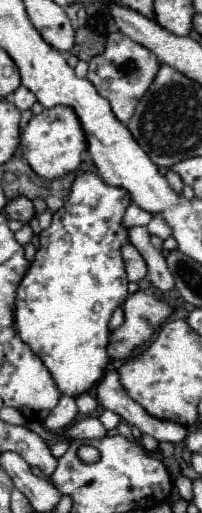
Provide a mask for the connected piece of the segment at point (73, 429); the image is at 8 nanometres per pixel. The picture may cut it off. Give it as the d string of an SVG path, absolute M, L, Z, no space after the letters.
M86 416L86 418L80 418L76 424L72 424L72 426L64 432L64 436L66 436L66 438L72 438L72 440L102 438L102 436L106 436L106 428L98 422L98 418Z

